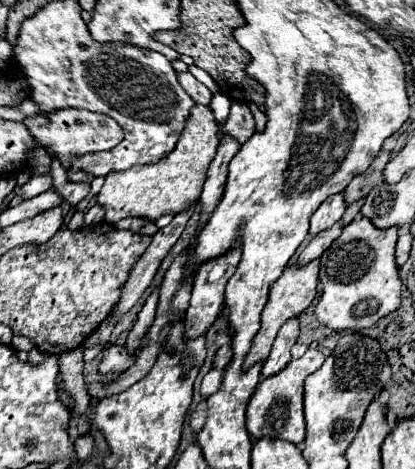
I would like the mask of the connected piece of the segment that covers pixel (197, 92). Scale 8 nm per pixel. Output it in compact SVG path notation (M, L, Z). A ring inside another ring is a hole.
M178 73L178 81L180 81L180 85L184 87L184 91L186 91L196 103L200 103L200 105L210 105L212 93L210 93L200 81L196 81L190 73Z

